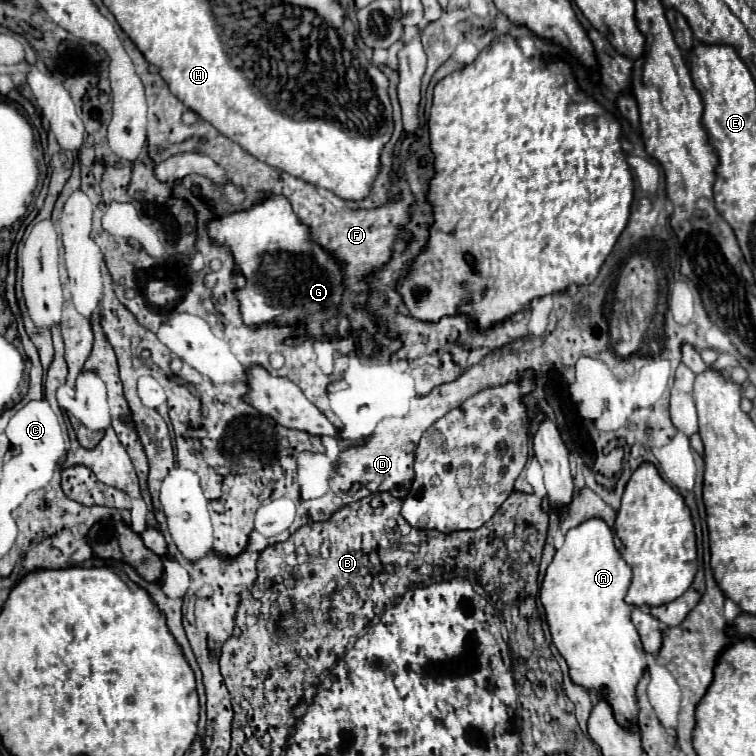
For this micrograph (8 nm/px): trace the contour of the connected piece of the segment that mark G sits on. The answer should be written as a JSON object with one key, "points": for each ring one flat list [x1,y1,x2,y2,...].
{"points":[[269,196,265,202,253,206,247,212,235,212,231,216,213,220,209,224,209,236,215,240,215,244,227,244,231,248,237,264,235,270,247,278,247,286,243,290,237,290,245,324,261,326,275,320,279,324,305,324,307,338,313,340,321,336,337,336,337,324,341,320,339,302,343,294,341,264,309,238,309,228,299,222,285,196]]}

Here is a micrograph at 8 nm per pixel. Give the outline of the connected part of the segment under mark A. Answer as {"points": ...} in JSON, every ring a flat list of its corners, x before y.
{"points":[[593,518,579,524,577,528,571,528,565,534,565,544,557,550,541,584,541,602,545,608,553,644,557,646,559,654,567,660,571,680,583,686,589,694,605,698,613,708,615,720,623,728,635,726,635,718,639,714,635,688,643,672,647,670,647,652,643,650,641,638,631,622,631,606,627,606,625,602,629,582,631,568,627,566,627,562,623,562,619,550,615,550,611,528,603,520]]}

